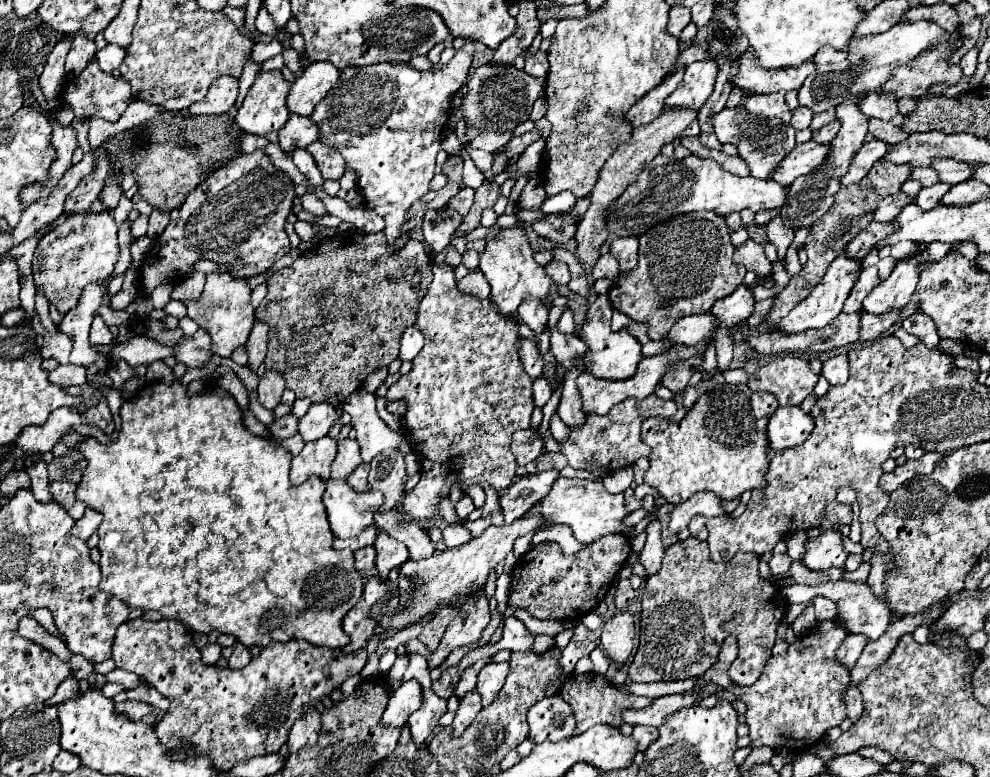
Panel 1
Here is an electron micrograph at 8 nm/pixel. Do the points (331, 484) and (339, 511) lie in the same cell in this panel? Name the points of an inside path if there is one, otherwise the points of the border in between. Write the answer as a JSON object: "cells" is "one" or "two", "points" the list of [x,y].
{"cells":"one","points":[[339,510]]}

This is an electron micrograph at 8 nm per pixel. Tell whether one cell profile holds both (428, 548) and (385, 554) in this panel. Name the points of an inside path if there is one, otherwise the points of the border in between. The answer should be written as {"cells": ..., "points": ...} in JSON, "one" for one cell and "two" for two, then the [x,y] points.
{"cells":"two","points":[[379,530],[382,530],[385,534],[388,534],[392,539],[395,539],[397,542],[404,543],[404,545],[407,547],[409,558]]}

